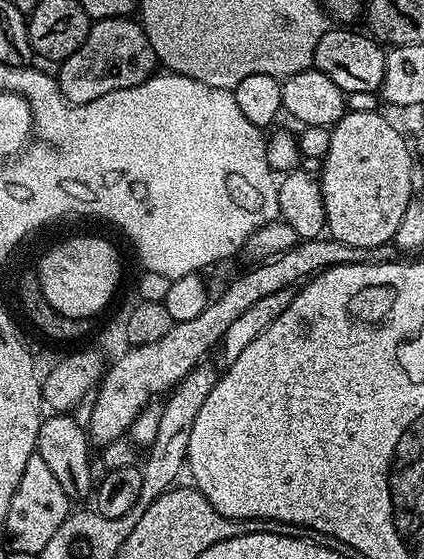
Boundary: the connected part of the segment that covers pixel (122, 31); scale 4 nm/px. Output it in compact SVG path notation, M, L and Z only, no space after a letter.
M133 17L119 19L98 19L92 24L79 49L66 59L60 60L55 78L63 97L68 103L83 105L87 101L95 101L95 97L103 97L103 93L115 93L115 89L127 89L131 85L139 85L147 81L158 70L159 64L155 49L151 49L151 41L147 41L147 33L140 22Z

